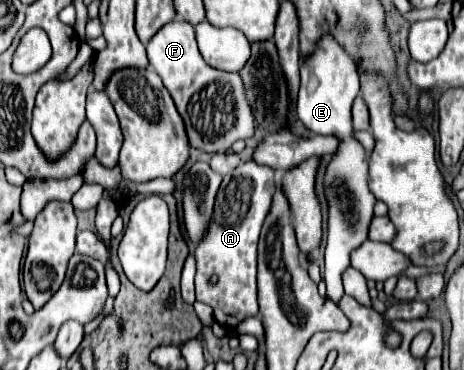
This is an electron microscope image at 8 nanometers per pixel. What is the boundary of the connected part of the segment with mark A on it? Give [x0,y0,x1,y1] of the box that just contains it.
[194,161,274,331]

